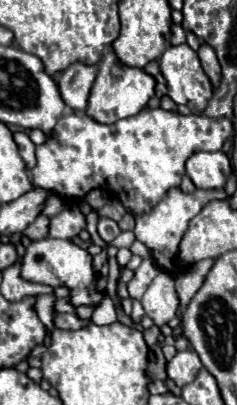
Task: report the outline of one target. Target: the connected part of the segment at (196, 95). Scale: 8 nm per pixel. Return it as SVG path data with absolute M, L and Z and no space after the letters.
M170 46L160 58L160 70L166 78L168 96L176 104L186 104L192 112L202 112L214 94L214 88L204 74L198 54L188 46Z

